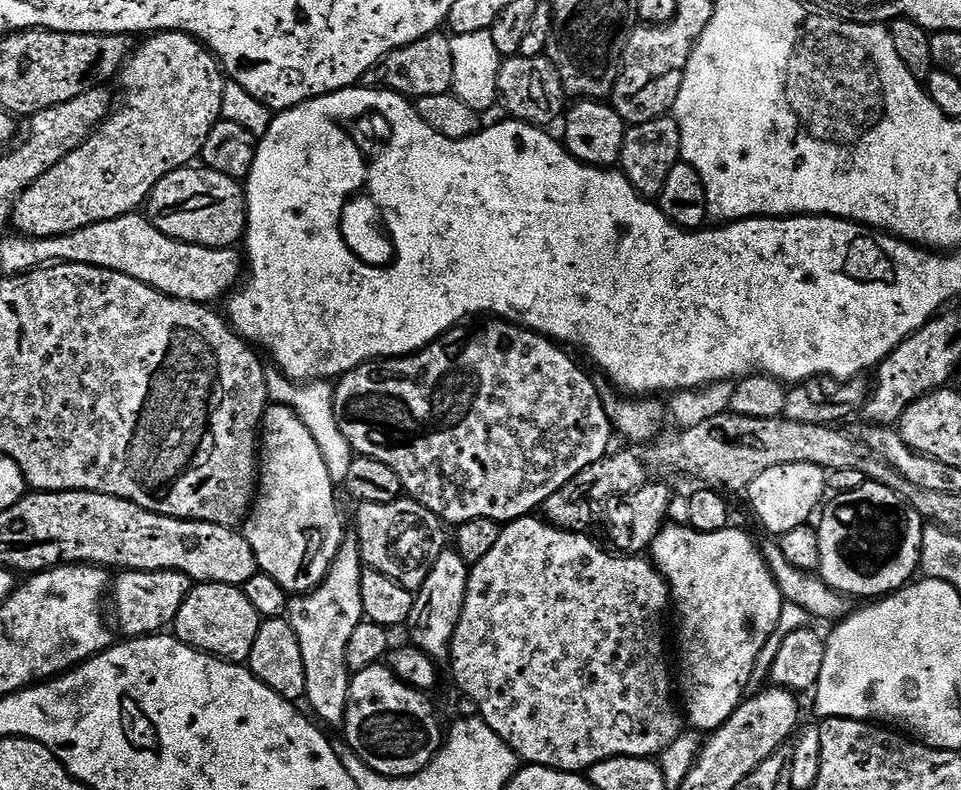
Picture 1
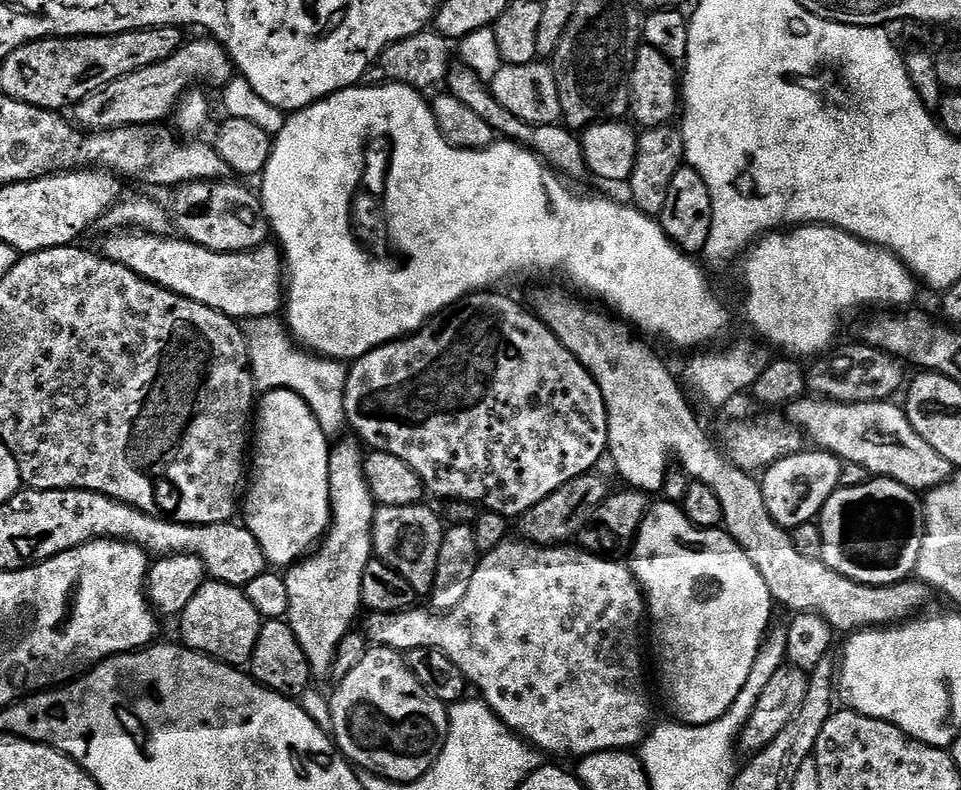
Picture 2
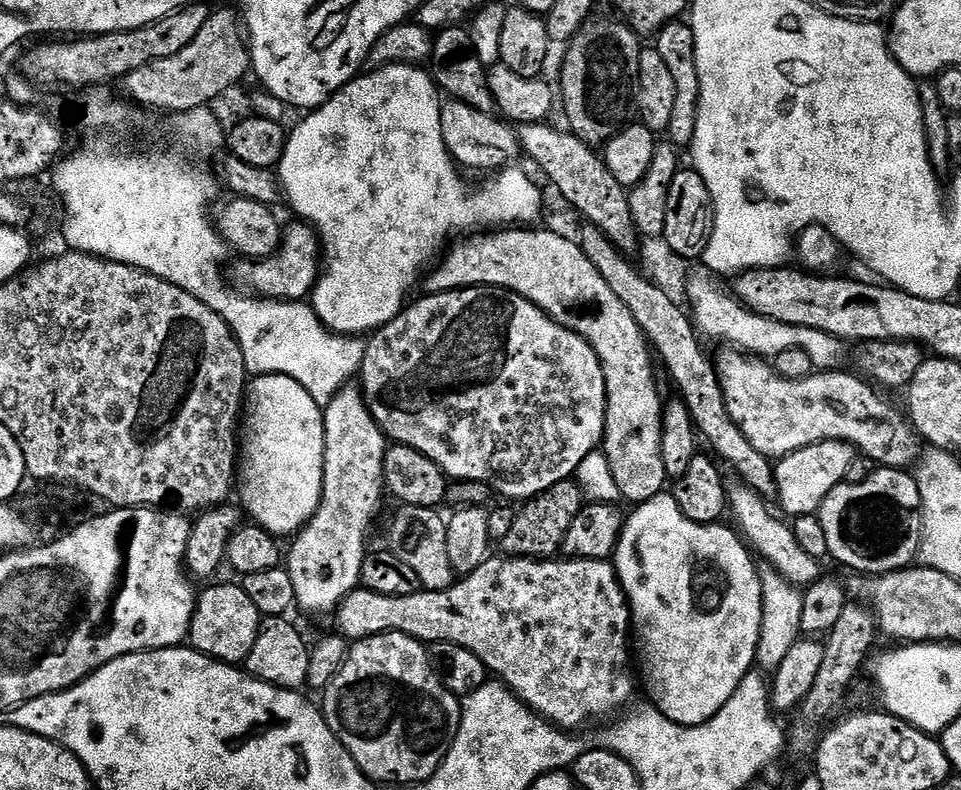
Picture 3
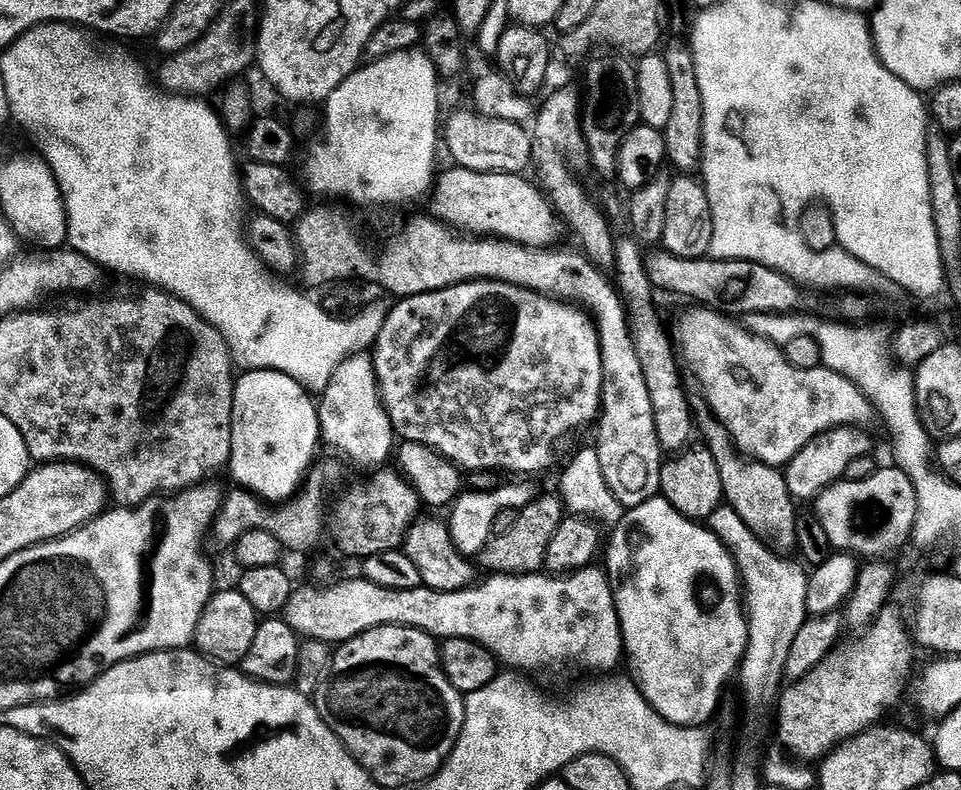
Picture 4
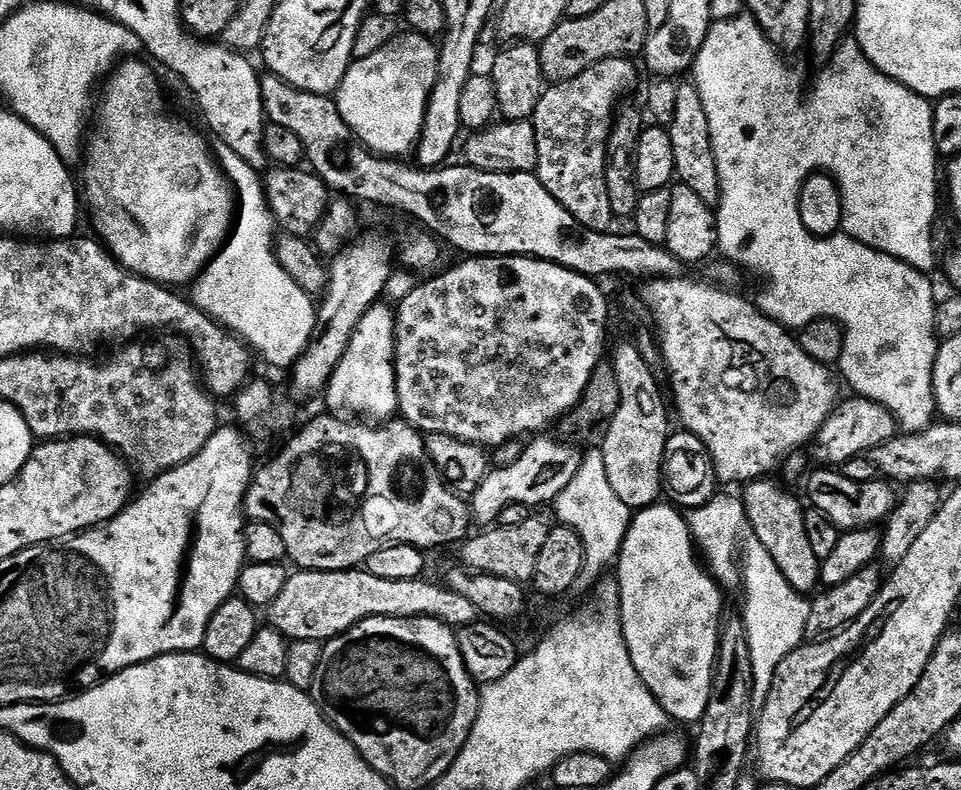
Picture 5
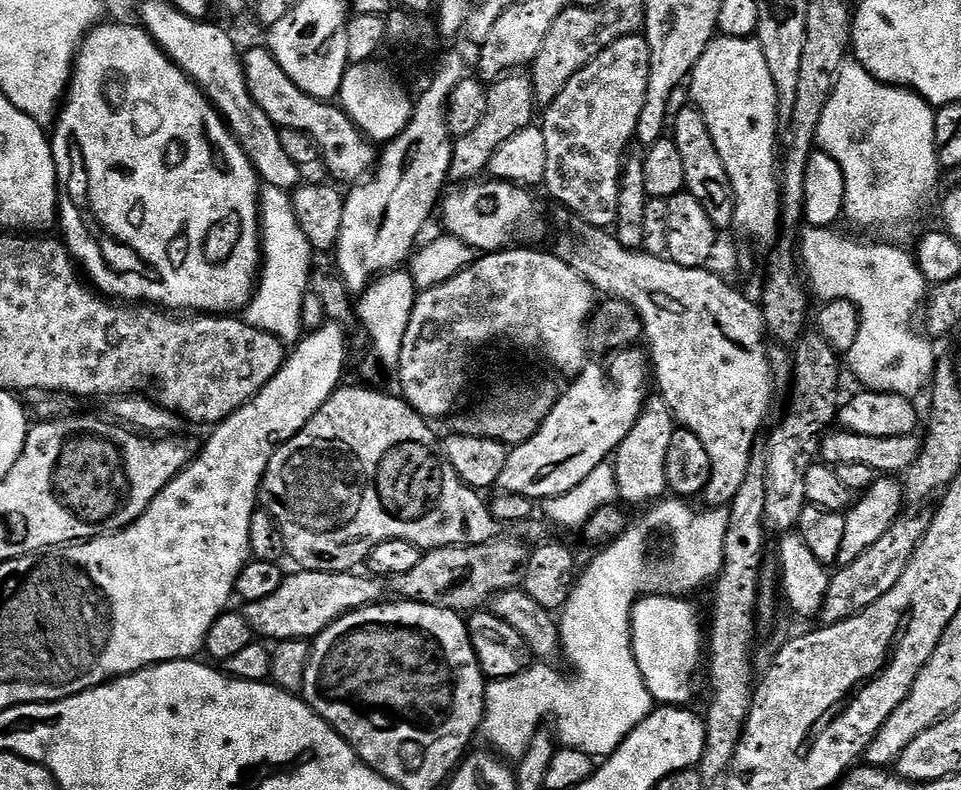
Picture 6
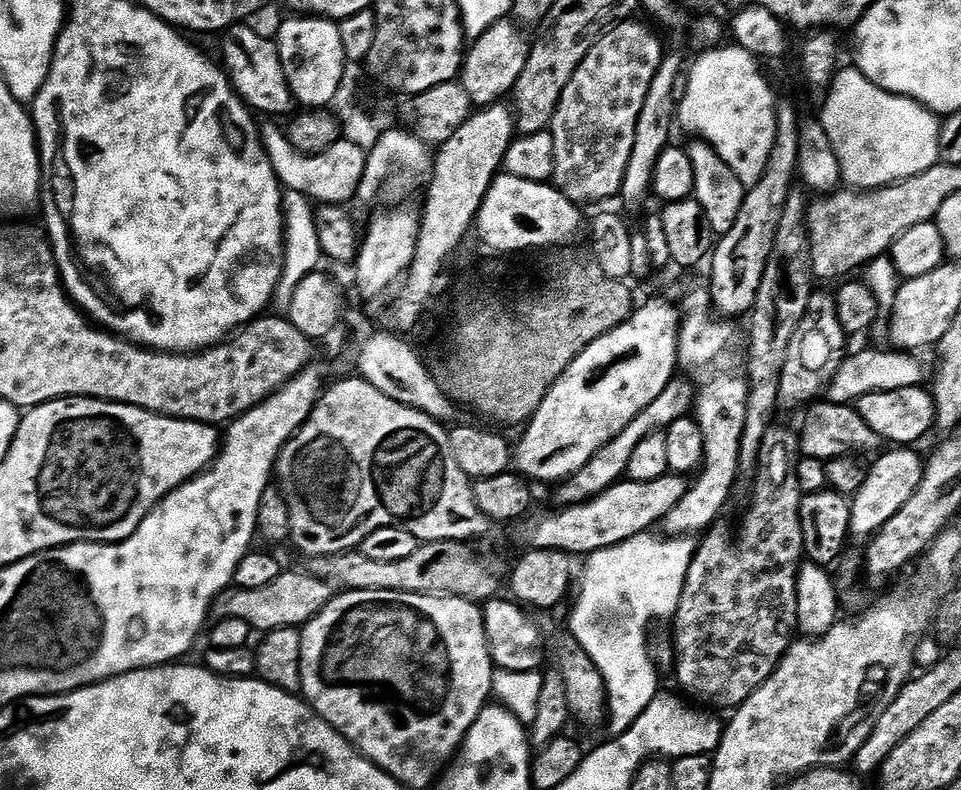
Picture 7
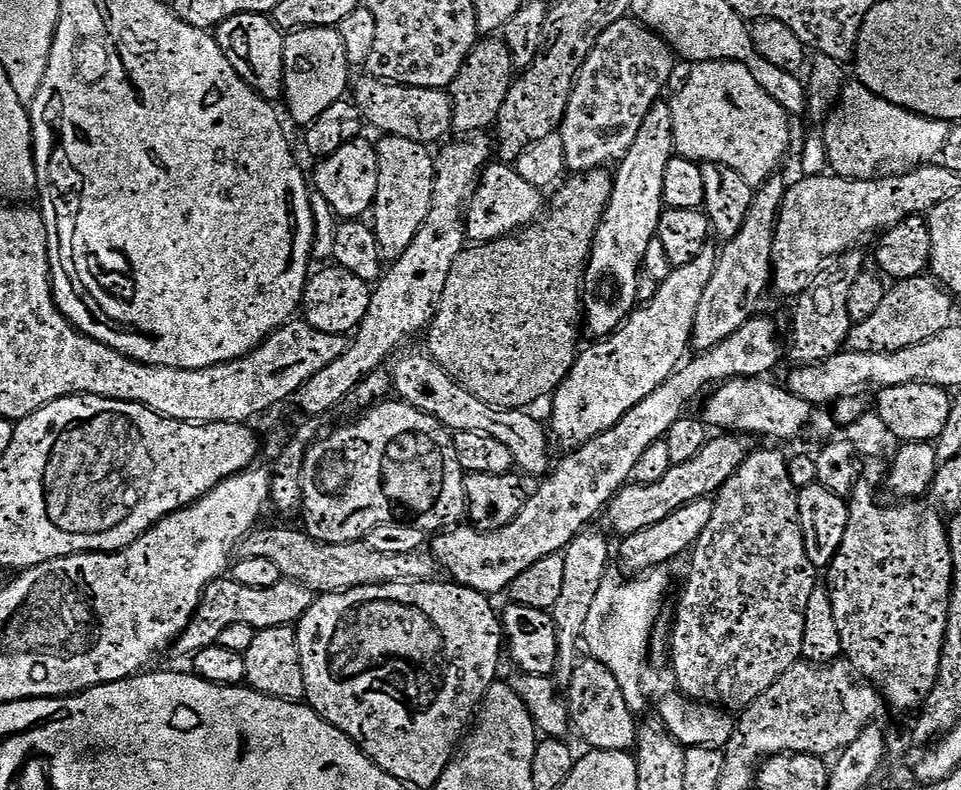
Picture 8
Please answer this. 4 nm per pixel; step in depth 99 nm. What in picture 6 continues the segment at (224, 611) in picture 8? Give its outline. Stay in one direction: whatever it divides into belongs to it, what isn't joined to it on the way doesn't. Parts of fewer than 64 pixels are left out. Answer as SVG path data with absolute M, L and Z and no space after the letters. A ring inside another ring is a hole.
M296 570L296 573L285 575L284 581L282 582L282 586L278 586L278 590L274 590L274 594L268 595L267 598L258 598L257 600L250 600L247 601L243 605L242 611L245 618L248 619L250 622L250 626L252 627L253 633L257 637L263 638L265 641L268 642L279 642L282 640L307 640L311 641L313 638L319 636L322 630L326 630L329 626L331 626L335 620L338 618L342 618L348 612L353 612L354 610L358 610L359 608L366 607L367 604L379 604L381 603L382 597L380 596L384 592L386 592L386 584L383 579L380 578L373 578L371 575L363 574L364 576L356 576L360 575L357 574L355 571L350 572L305 572L303 570Z

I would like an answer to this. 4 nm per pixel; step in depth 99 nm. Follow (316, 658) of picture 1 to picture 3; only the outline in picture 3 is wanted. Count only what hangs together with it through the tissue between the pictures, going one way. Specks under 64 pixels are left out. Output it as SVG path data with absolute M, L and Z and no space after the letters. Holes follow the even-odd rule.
M345 386L334 399L323 405L324 414L324 481L322 482L322 494L320 495L320 508L313 514L303 529L296 533L291 541L292 549L286 552L286 567L290 574L290 582L294 582L294 594L299 611L313 612L314 615L320 616L323 612L328 614L335 613L341 602L361 583L360 571L364 565L364 557L369 551L368 535L372 532L372 523L376 520L376 515L380 512L380 499L385 499L386 489L384 486L384 450L386 447L386 437L384 431L374 422L368 412L368 407L364 401L364 394L356 386Z

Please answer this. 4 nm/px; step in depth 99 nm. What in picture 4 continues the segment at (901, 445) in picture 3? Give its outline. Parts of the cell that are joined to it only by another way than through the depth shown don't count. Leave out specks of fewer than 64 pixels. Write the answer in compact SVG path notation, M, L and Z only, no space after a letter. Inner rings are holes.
M692 306L680 316L678 348L683 363L696 375L704 387L704 400L717 424L722 425L737 449L747 459L758 464L787 466L815 436L829 432L831 428L868 426L874 420L874 409L867 396L842 374L823 366L814 370L798 370L784 356L781 345L765 336L751 332L739 319L724 315L714 308Z

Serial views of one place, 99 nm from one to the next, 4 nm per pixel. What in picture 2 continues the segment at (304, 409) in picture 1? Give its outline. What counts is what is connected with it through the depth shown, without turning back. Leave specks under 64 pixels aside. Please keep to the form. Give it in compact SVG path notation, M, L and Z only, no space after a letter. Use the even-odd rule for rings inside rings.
M263 316L261 320L251 321L244 328L244 337L248 340L252 377L261 393L279 388L294 390L308 403L310 410L318 418L318 426L322 426L329 438L339 437L339 432L345 431L344 403L348 368L341 361L317 356L301 348L293 340L285 321L276 316Z

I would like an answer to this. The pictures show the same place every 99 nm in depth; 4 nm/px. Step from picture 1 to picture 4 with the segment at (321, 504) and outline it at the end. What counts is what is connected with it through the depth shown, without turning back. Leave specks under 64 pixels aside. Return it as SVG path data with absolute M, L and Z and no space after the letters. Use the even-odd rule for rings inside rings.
M249 372L236 380L234 390L234 414L232 415L232 453L227 467L232 468L235 483L253 492L265 502L283 502L292 499L300 491L314 461L316 447L321 447L320 413L318 404L294 378L281 372Z

